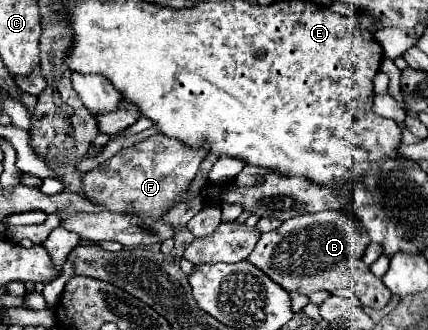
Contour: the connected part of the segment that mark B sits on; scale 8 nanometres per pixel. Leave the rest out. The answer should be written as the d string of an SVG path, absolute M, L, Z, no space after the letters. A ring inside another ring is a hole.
M321 211L313 215L299 215L287 219L277 231L263 233L247 261L259 267L267 277L279 283L287 291L299 291L309 295L313 291L333 291L339 287L359 287L361 283L371 285L371 305L385 307L391 293L379 277L365 269L361 257L369 243L365 229L357 229L349 217L341 211Z

